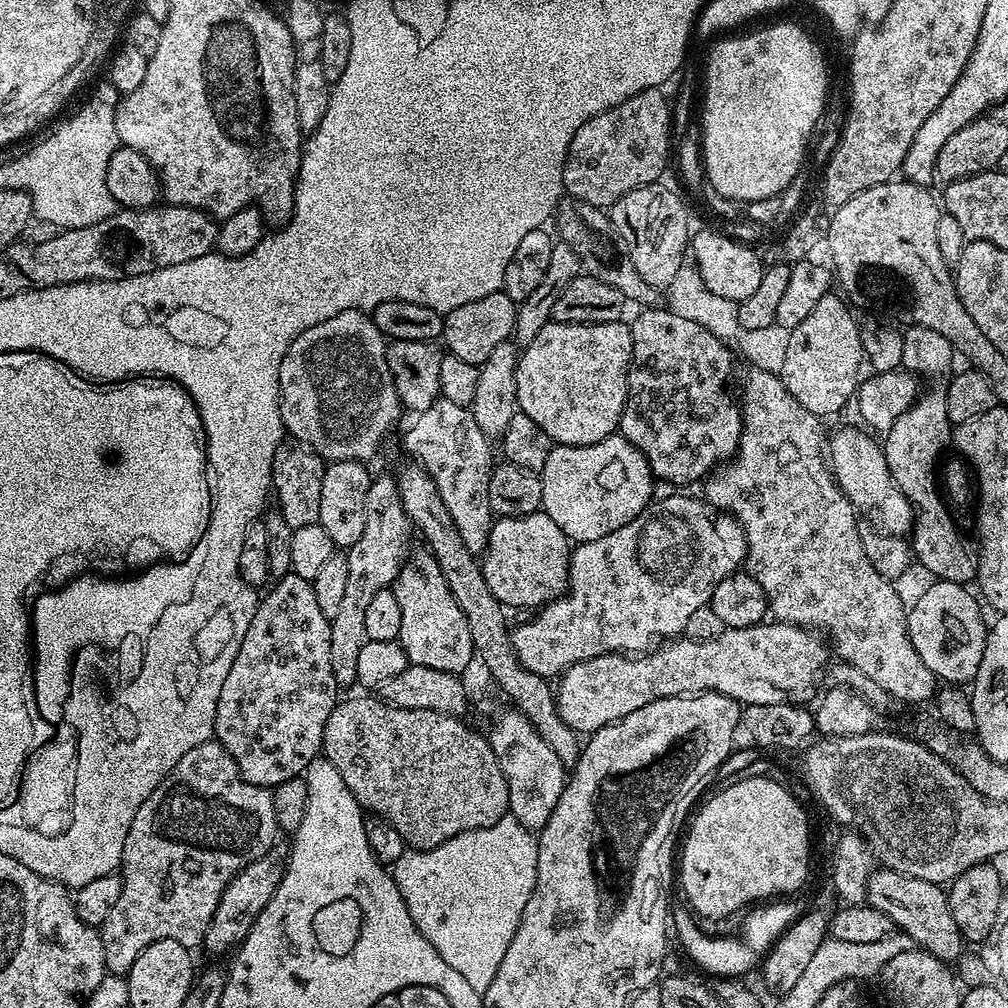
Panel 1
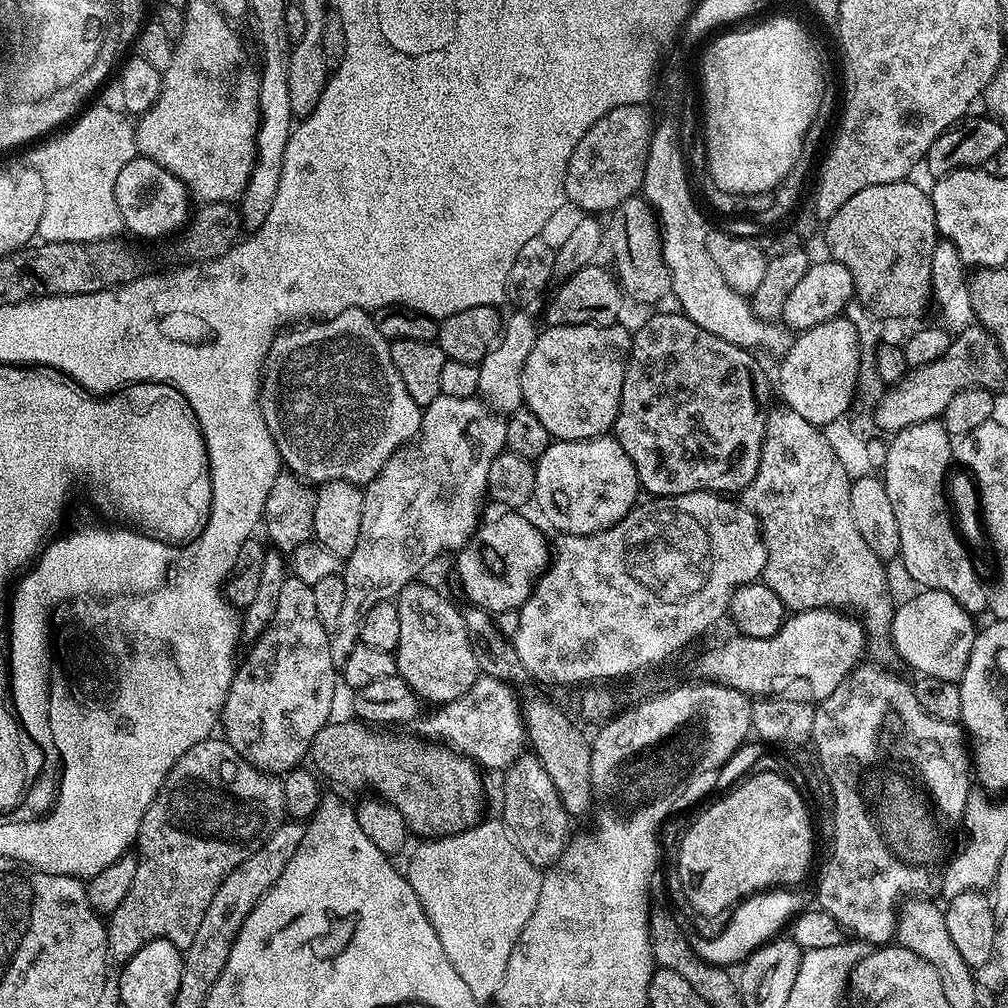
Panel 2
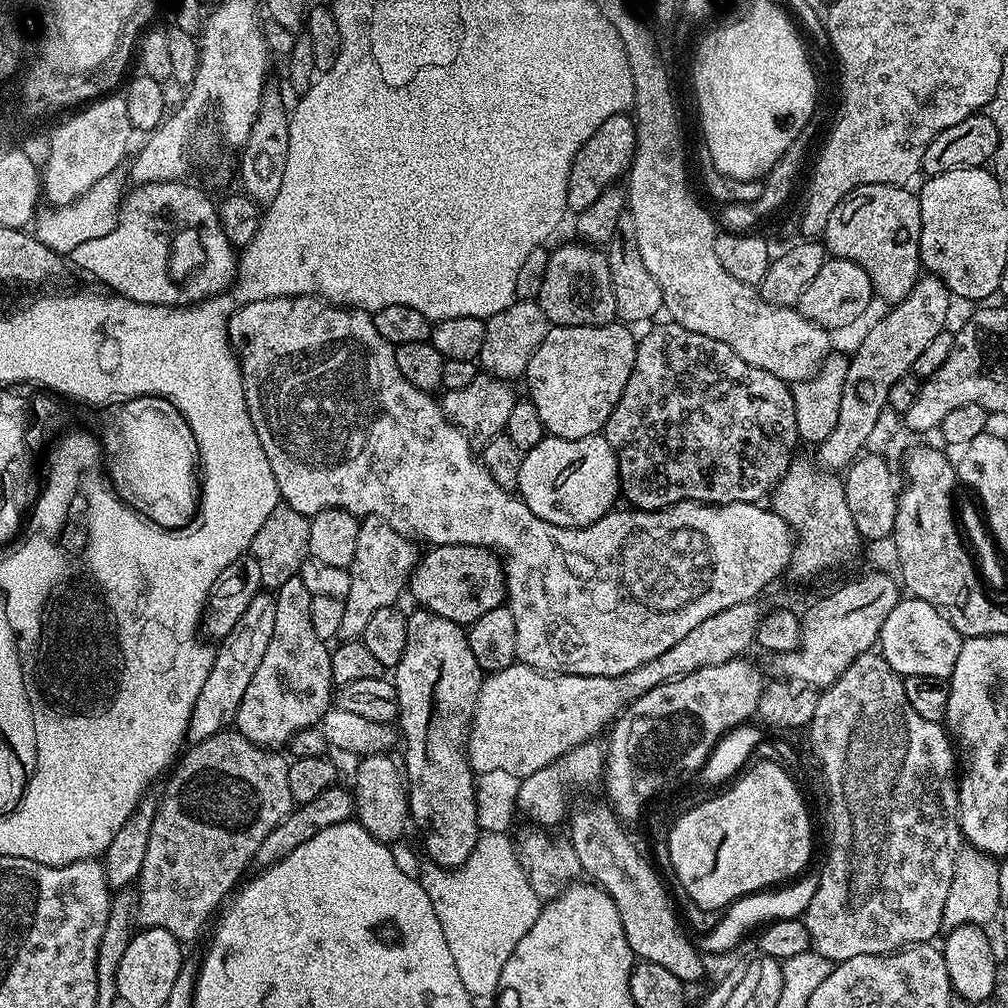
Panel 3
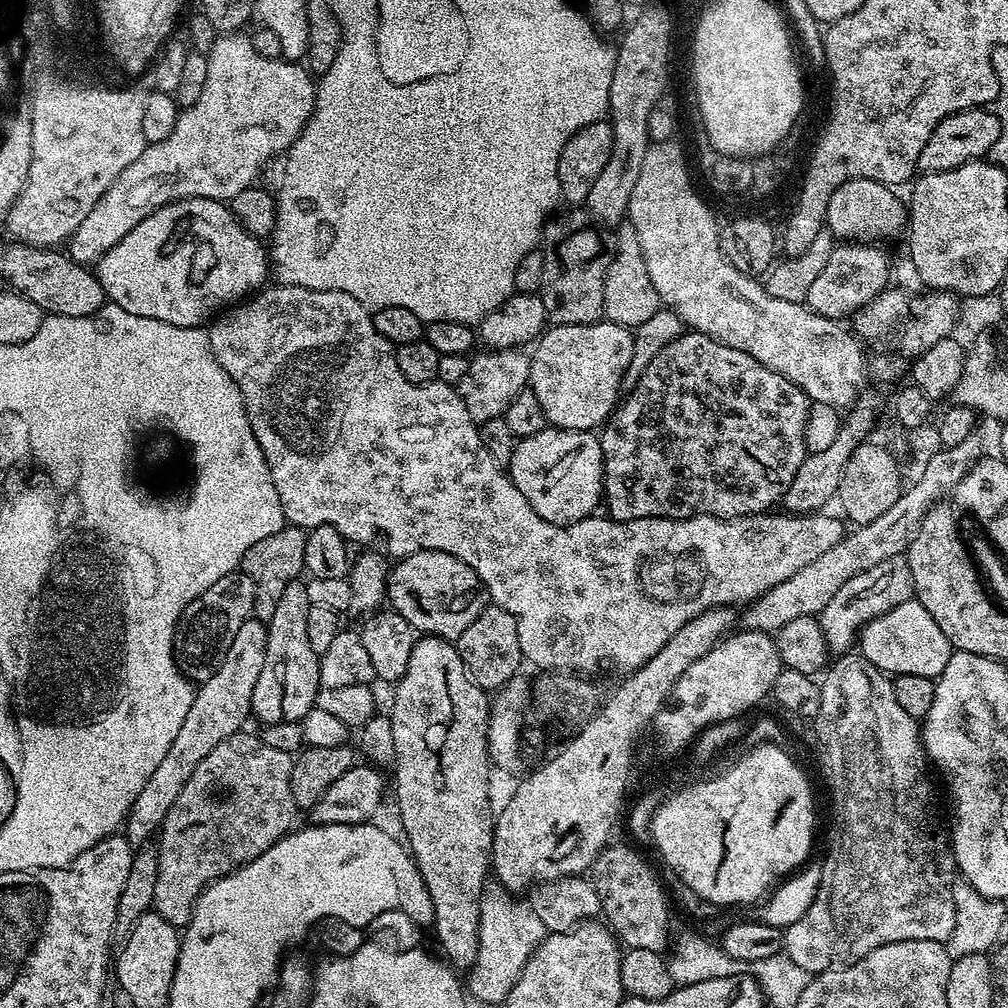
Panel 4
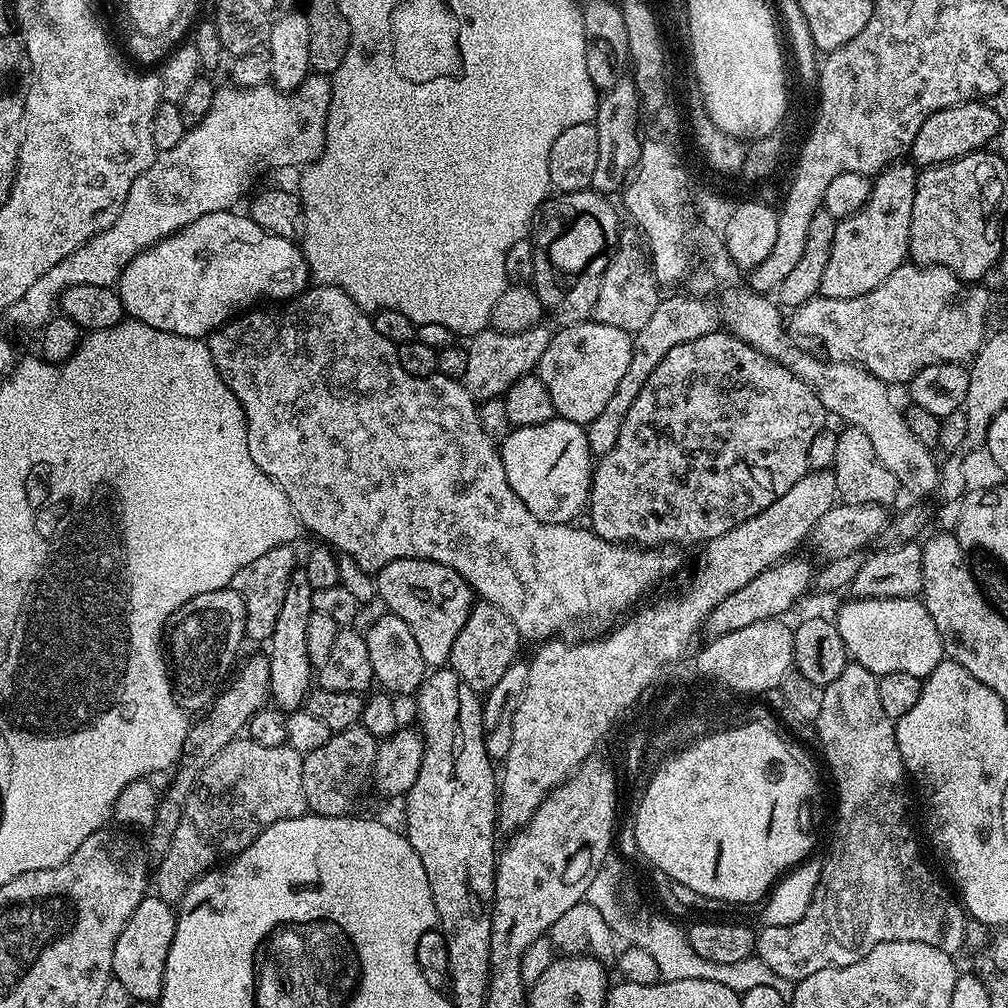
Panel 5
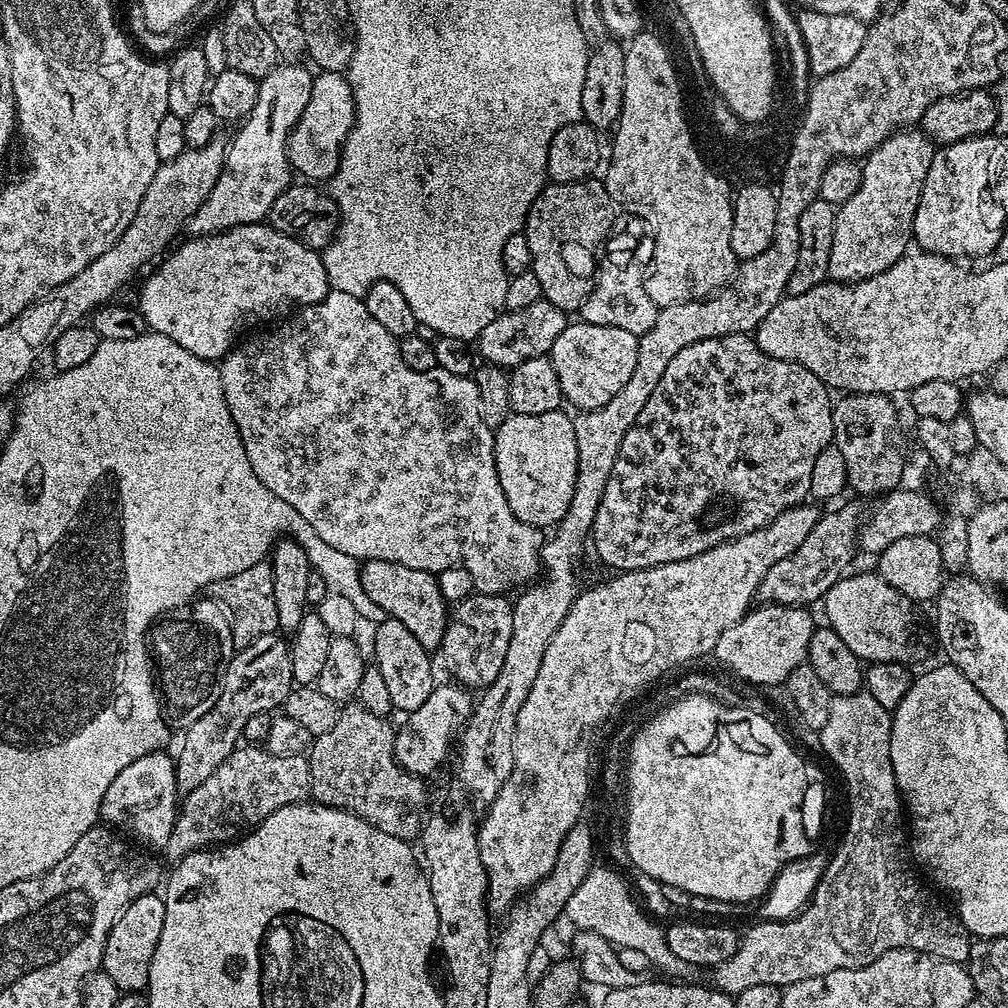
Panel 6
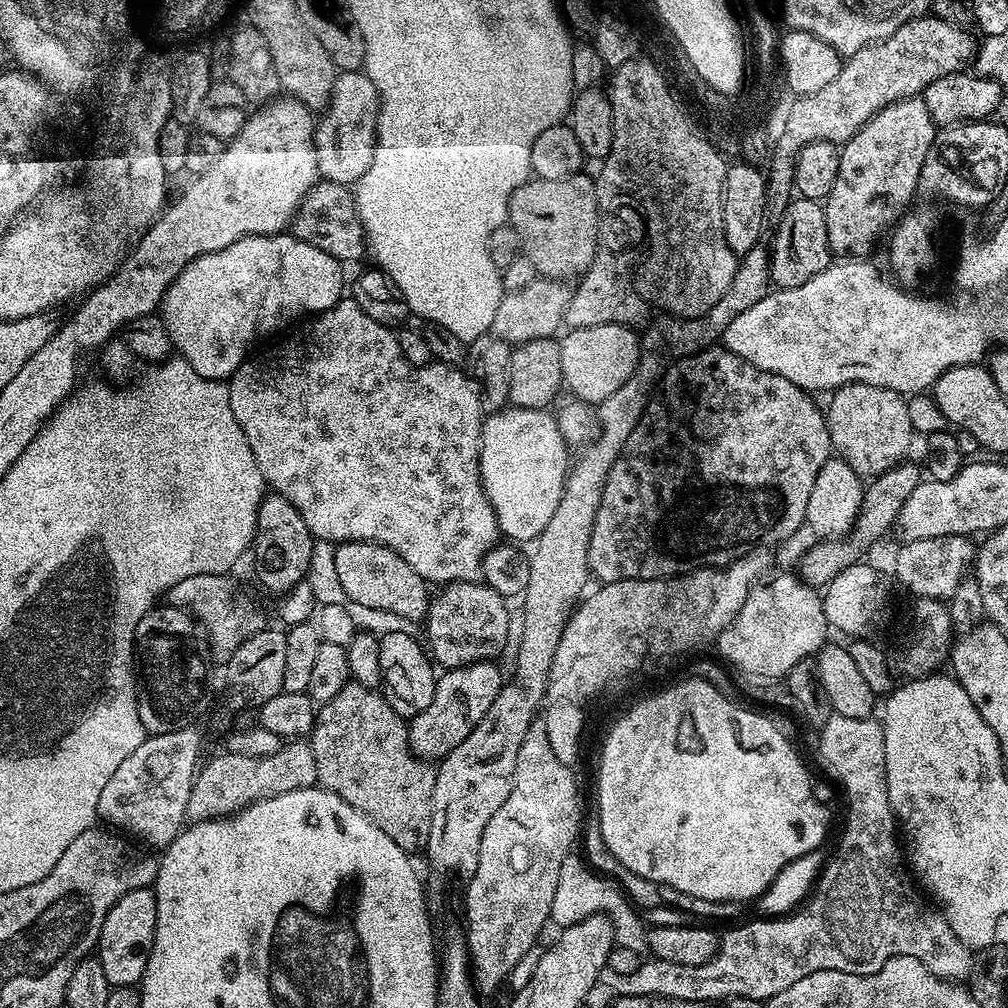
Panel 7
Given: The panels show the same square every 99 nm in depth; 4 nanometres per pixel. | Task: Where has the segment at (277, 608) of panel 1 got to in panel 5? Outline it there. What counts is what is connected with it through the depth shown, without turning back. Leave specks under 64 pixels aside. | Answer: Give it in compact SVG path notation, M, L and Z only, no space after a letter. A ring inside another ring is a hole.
M296 570L290 578L279 611L278 622L267 645L266 655L270 662L270 700L275 707L285 713L295 712L307 701L314 684L314 669L306 654L306 622L310 622L312 613L313 588L302 570Z

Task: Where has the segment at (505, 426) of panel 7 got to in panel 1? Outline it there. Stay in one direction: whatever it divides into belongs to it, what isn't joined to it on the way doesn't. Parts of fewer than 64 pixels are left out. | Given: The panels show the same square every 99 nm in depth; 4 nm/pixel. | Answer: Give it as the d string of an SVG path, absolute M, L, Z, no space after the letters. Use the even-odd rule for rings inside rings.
M619 434L590 446L561 444L553 447L539 478L542 510L572 542L603 541L614 530L626 526L626 522L649 507L654 485L648 459Z

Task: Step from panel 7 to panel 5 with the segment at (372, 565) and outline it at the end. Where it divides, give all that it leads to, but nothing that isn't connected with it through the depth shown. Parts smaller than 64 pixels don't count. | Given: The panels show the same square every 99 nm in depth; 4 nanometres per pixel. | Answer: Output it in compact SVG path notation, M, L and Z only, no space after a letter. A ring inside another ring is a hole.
M395 560L375 573L376 596L393 616L402 618L410 626L410 634L422 650L422 658L429 669L445 667L446 657L459 631L466 624L474 605L472 585L456 572L437 560Z

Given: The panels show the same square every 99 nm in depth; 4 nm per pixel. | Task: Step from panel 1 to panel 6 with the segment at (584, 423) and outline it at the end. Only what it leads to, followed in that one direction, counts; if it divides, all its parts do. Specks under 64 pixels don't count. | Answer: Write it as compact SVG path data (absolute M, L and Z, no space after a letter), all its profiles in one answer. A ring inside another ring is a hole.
M570 322L554 338L554 346L550 353L550 359L554 366L554 374L558 374L558 386L561 397L568 400L576 407L576 410L592 412L595 408L606 406L626 382L630 382L630 374L634 374L634 366L638 366L638 346L640 341L634 334L626 330L617 330L615 326L594 326L583 322Z

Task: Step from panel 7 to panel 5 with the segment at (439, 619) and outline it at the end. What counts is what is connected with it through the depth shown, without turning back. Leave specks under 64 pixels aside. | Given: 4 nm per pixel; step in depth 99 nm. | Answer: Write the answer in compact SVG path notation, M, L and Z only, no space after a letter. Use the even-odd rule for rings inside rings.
M480 600L473 605L465 626L459 631L458 638L455 639L454 646L449 652L448 664L468 686L477 693L484 694L497 685L509 666L517 661L520 644L522 645L522 638L518 634L517 627L509 622L506 612L498 606L494 606L493 603Z

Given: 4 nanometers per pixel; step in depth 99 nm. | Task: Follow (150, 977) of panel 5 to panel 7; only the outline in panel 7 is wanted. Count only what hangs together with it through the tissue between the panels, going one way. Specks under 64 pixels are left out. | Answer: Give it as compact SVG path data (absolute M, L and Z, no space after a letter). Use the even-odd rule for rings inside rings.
M152 888L130 890L130 894L118 898L118 902L102 922L100 937L94 949L95 959L99 960L111 987L139 985L144 978L150 950L154 946L155 933L156 893Z

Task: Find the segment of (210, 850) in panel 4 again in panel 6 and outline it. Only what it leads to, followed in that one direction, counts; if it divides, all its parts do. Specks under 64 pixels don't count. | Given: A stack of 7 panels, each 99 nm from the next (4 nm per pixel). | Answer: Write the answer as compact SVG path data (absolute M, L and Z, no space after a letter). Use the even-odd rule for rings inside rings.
M240 746L235 752L230 754L230 758L226 758L226 762L222 762L222 766L218 766L218 770L214 770L214 774L210 774L210 778L206 778L206 782L202 782L202 786L198 786L198 790L194 790L189 796L183 797L182 807L177 811L176 821L174 822L174 830L168 839L166 849L167 855L172 855L172 858L186 856L190 852L199 852L201 848L210 848L219 845L221 842L231 842L247 833L249 829L257 824L261 824L266 818L270 818L270 814L274 814L274 810L278 810L287 804L298 804L307 801L310 796L310 770L308 769L308 757L301 754L298 756L279 756L278 754L270 754L260 746Z

